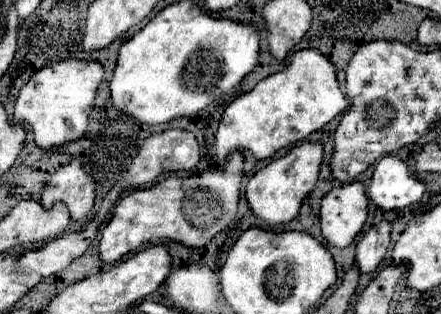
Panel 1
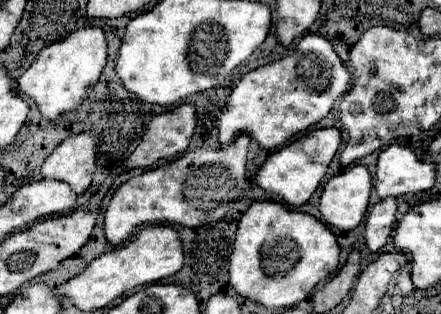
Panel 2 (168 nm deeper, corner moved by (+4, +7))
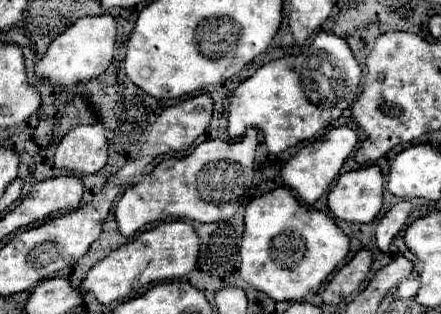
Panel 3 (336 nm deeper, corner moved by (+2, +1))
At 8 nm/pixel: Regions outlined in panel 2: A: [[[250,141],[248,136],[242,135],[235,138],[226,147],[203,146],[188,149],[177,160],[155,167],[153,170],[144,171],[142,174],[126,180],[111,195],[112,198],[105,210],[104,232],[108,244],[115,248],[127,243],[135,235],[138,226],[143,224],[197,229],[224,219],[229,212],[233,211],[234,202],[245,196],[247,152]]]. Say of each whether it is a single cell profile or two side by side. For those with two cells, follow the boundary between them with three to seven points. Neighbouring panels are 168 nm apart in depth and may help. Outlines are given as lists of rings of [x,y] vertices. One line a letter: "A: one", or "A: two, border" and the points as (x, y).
A: one

